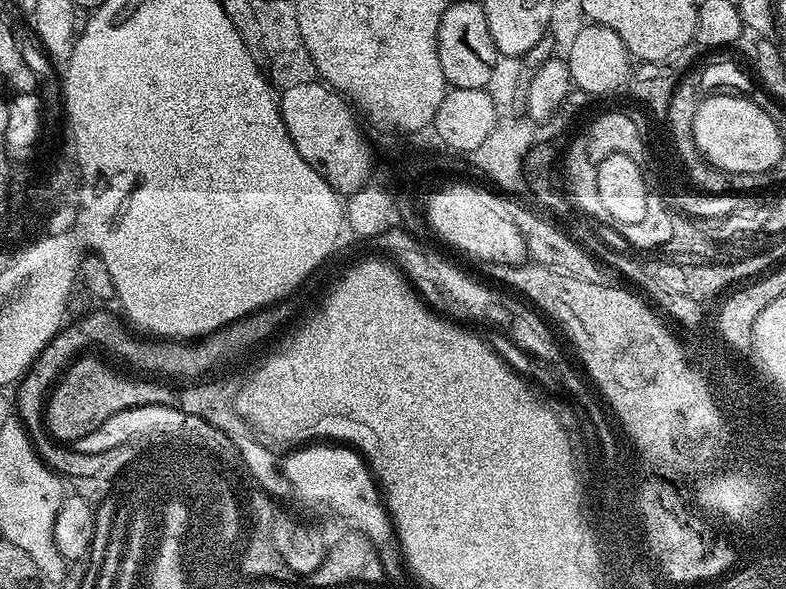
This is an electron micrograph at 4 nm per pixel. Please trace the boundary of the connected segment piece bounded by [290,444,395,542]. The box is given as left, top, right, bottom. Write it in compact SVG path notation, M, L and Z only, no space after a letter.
M342 444L314 445L301 447L304 449L290 459L291 465L299 468L300 486L297 490L303 493L314 492L314 496L308 498L316 500L318 504L324 504L328 510L334 508L334 512L348 512L348 514L358 512L360 524L366 528L374 526L374 536L379 542L395 536L391 516L388 514L367 461L355 449Z

